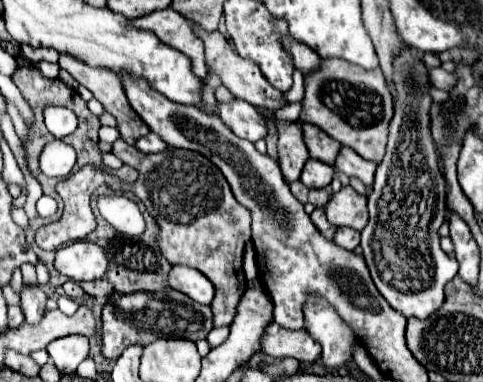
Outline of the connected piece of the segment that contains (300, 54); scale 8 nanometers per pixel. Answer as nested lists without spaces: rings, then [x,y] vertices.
[[[277,19],[275,25],[277,25],[277,31],[283,35],[285,49],[289,49],[289,53],[291,53],[293,59],[295,59],[295,67],[297,67],[303,75],[311,75],[313,71],[317,71],[317,69],[321,67],[321,57],[319,57],[313,49],[309,49],[307,45],[301,45],[299,41],[291,39],[285,21]]]

